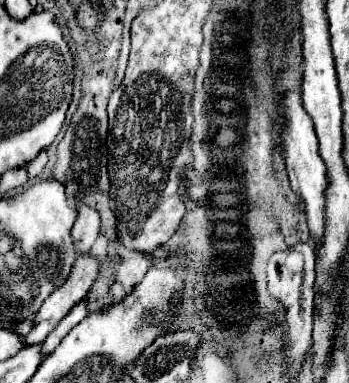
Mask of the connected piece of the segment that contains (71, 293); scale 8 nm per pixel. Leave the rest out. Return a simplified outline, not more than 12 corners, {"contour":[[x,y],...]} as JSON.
{"contour":[[80,255],[70,275],[38,309],[26,345],[48,333],[84,299],[98,259]]}

